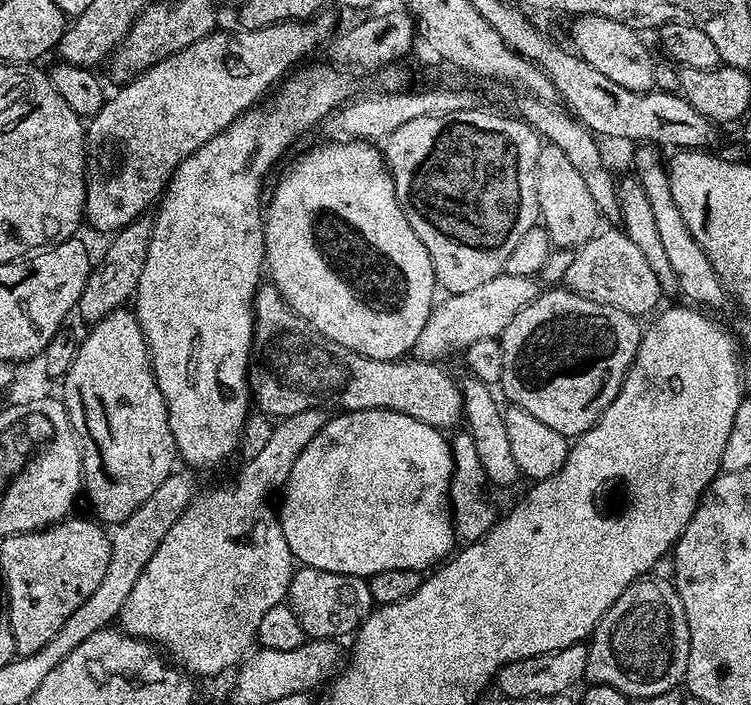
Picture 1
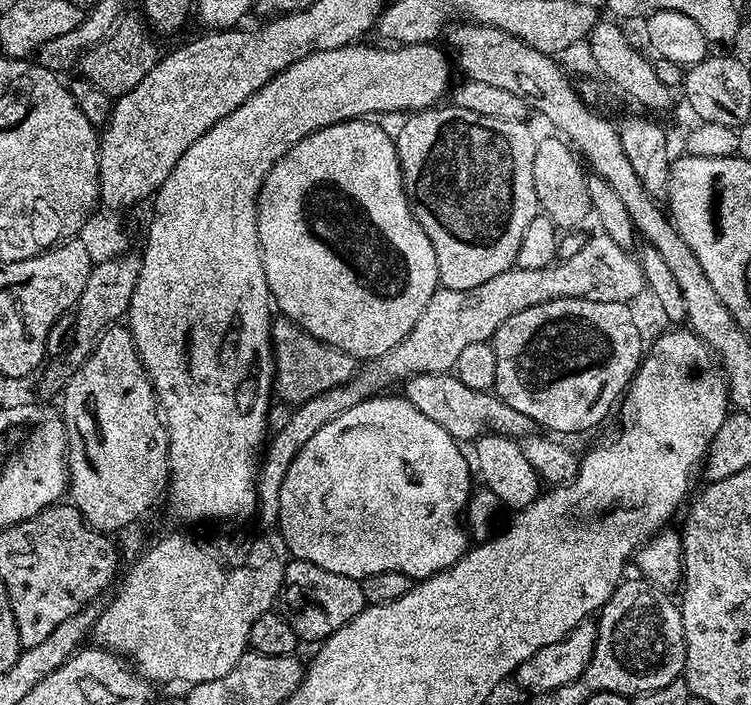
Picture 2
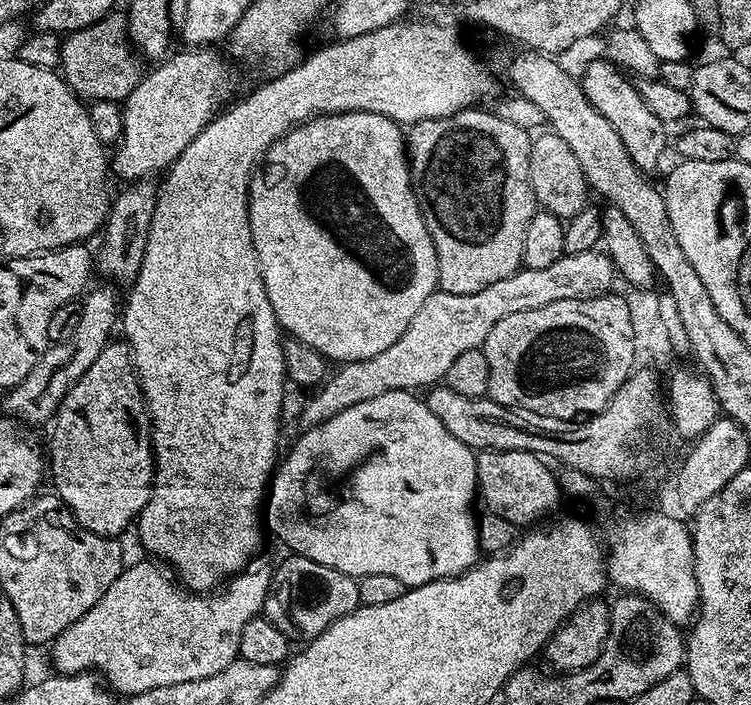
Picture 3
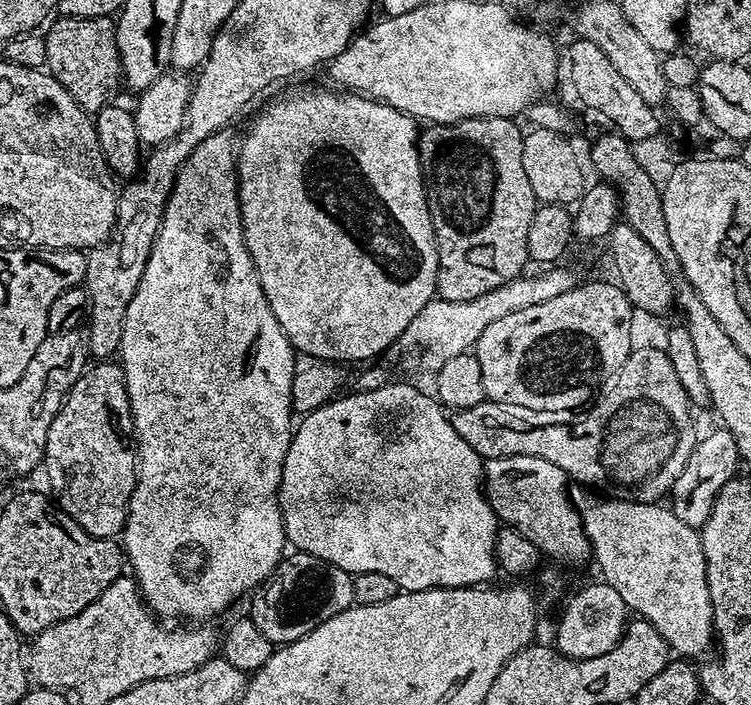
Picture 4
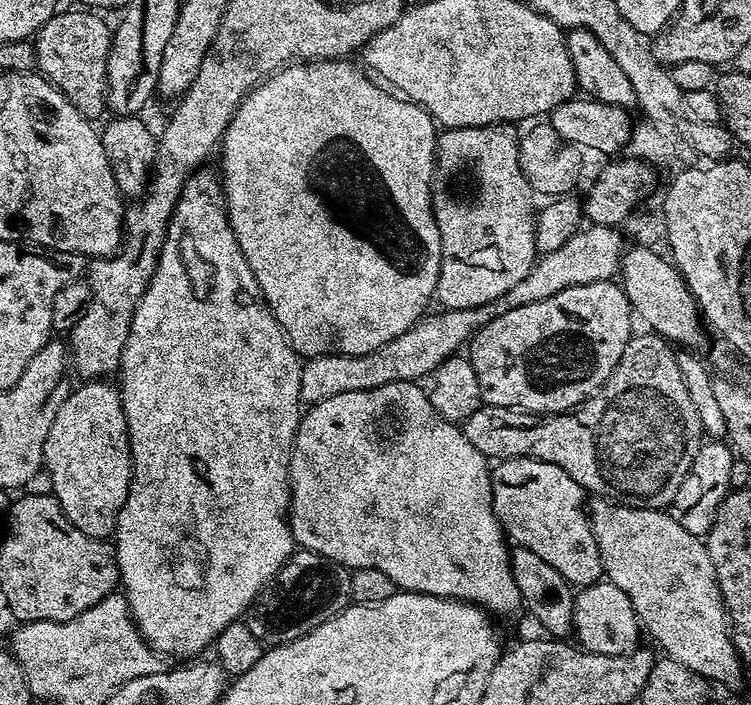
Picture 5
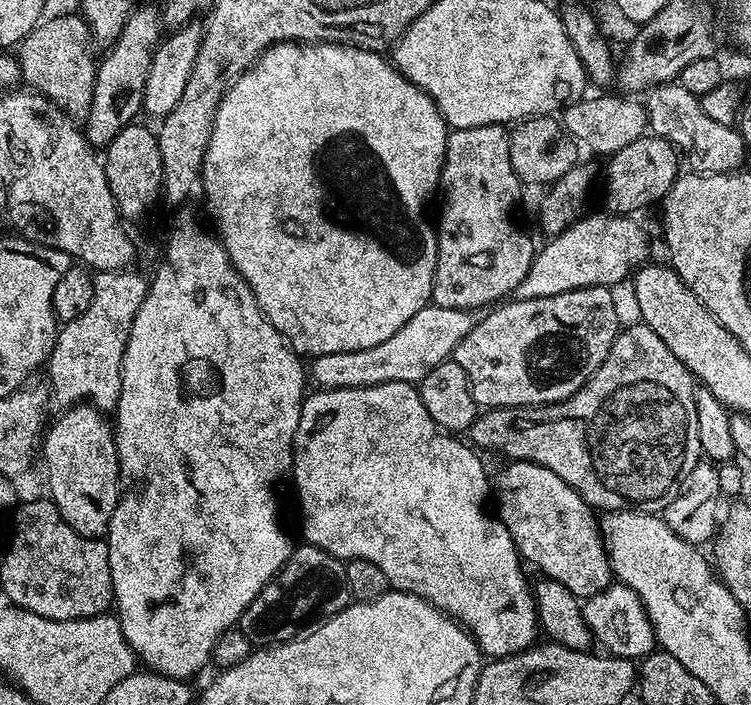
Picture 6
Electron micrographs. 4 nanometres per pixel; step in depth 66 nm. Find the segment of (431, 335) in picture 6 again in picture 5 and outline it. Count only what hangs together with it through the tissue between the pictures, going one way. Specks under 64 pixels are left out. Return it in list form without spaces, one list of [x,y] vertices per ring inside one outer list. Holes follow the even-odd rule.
[[[491,300],[482,306],[472,308],[443,309],[438,314],[429,313],[417,320],[416,324],[408,331],[404,331],[398,338],[392,339],[384,347],[364,355],[318,355],[309,357],[302,365],[302,378],[299,379],[299,394],[301,401],[308,406],[325,401],[326,398],[332,398],[337,394],[369,392],[371,389],[377,389],[378,386],[388,385],[391,381],[413,382],[429,377],[433,370],[443,361],[455,355],[461,348],[471,341],[476,332],[482,326],[489,325],[495,318],[502,316],[500,308],[496,308],[496,303]]]

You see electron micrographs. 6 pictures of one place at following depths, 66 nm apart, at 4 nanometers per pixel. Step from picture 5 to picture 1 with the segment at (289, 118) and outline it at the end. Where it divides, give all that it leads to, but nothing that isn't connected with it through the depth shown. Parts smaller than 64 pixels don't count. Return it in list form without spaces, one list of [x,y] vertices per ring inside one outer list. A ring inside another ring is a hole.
[[[340,140],[339,142],[332,142],[336,144],[324,144],[321,148],[312,148],[305,156],[300,156],[292,164],[292,169],[281,178],[276,184],[276,189],[272,192],[272,197],[267,197],[266,211],[263,213],[264,217],[264,263],[266,265],[266,272],[270,275],[271,283],[276,285],[276,289],[283,296],[288,307],[295,310],[308,325],[315,332],[321,332],[326,338],[330,338],[334,342],[338,342],[338,346],[346,346],[346,350],[354,350],[358,354],[362,354],[371,360],[398,360],[407,357],[413,351],[418,342],[418,334],[422,334],[422,326],[426,326],[426,322],[430,318],[434,307],[434,299],[432,295],[438,292],[438,285],[436,282],[436,275],[434,274],[434,266],[430,262],[430,254],[426,254],[426,246],[422,246],[422,238],[418,238],[418,234],[414,234],[414,226],[410,226],[410,222],[406,222],[406,214],[402,214],[402,206],[398,202],[398,194],[394,190],[394,182],[392,175],[388,169],[388,165],[384,162],[384,153],[375,143],[366,140]]]

